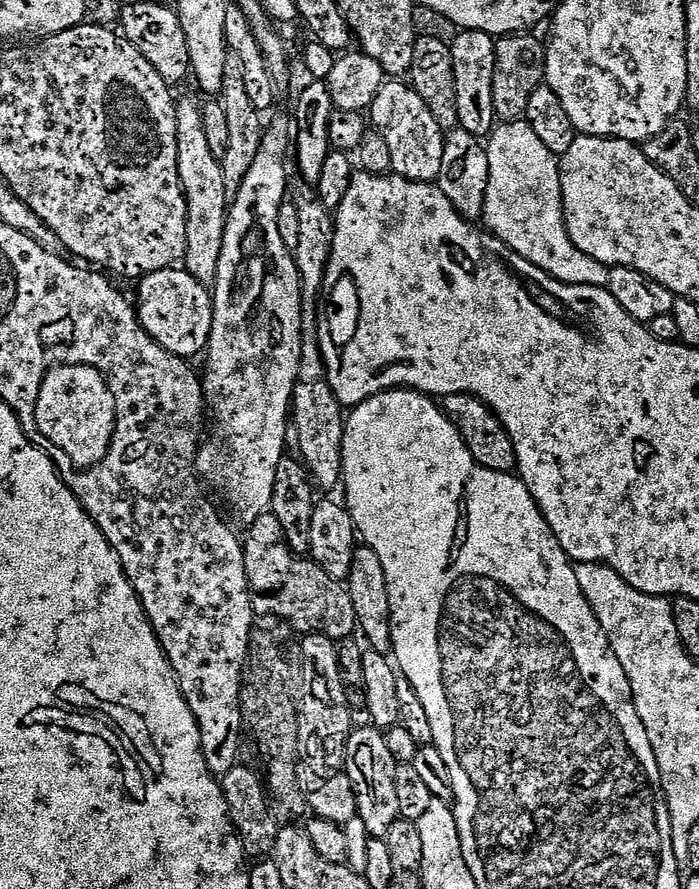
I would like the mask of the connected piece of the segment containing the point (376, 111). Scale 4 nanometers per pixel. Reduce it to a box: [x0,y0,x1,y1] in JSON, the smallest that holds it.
[370,82,446,182]

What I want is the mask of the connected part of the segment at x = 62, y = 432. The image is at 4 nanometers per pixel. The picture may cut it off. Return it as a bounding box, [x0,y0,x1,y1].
[36,363,129,468]

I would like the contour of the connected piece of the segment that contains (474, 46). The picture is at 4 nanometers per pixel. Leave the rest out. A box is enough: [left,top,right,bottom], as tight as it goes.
[450,30,497,137]

